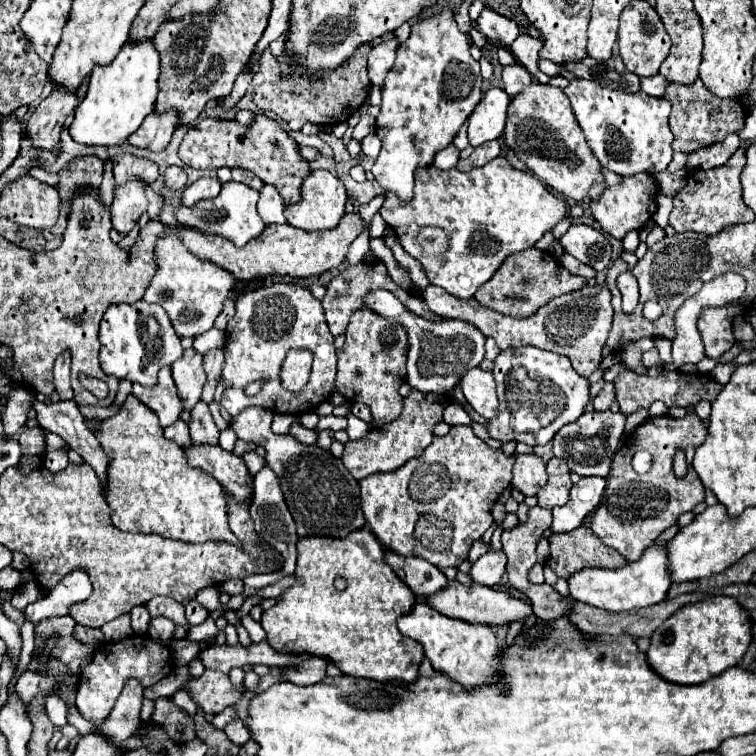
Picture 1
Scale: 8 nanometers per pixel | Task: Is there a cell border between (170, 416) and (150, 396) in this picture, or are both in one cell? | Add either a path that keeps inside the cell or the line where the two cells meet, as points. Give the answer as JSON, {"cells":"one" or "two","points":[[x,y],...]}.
{"cells":"one","points":[[169,404]]}

